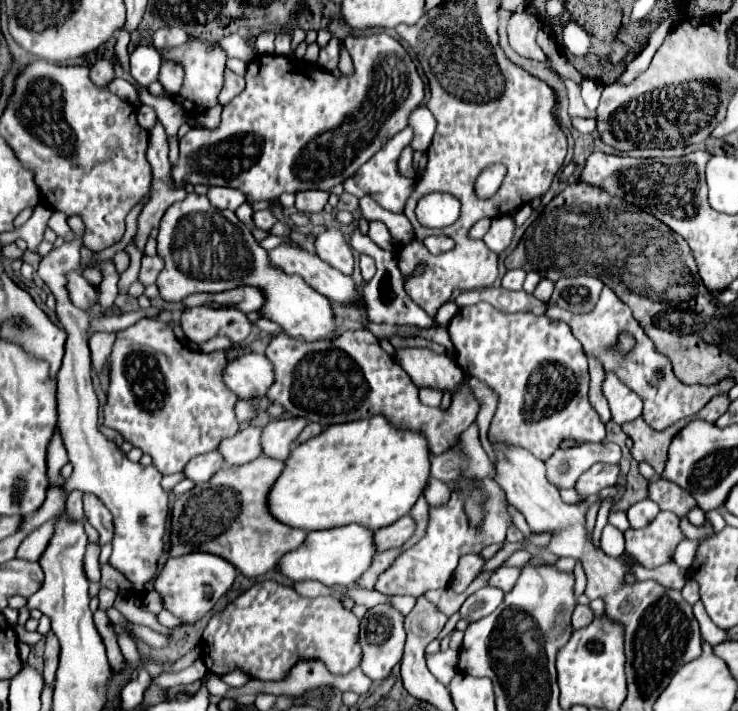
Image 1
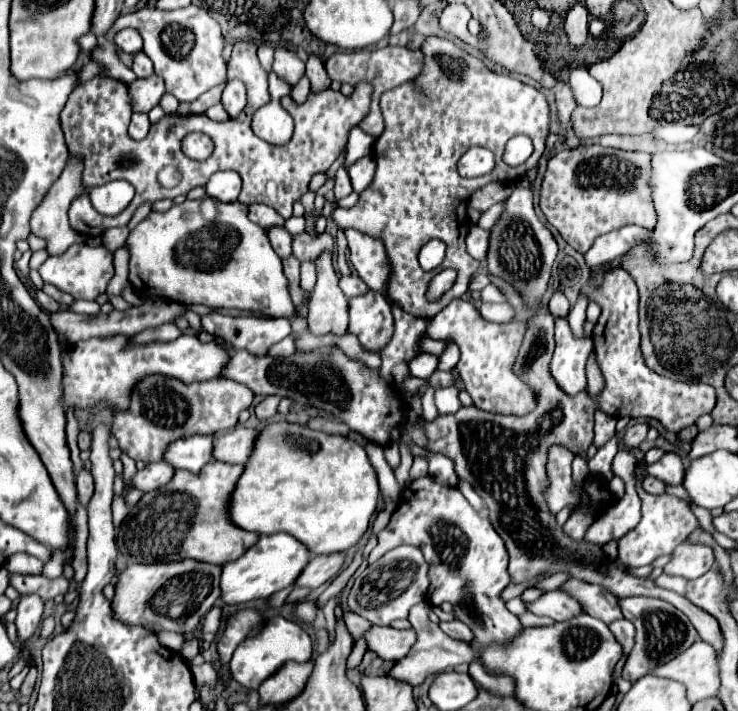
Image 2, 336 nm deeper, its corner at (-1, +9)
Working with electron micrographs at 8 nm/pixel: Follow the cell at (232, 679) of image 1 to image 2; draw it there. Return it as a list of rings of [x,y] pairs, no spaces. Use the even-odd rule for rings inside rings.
[[[273,617],[269,619],[263,629],[255,637],[247,637],[237,649],[231,659],[231,673],[233,679],[245,687],[245,689],[257,689],[271,673],[275,673],[285,661],[293,659],[299,663],[309,661],[313,655],[313,639],[311,635],[295,621],[289,621],[285,617]]]

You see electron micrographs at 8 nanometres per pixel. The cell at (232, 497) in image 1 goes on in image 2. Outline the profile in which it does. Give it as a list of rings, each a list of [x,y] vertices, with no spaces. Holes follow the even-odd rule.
[[[211,461],[199,473],[177,471],[167,485],[145,493],[137,505],[129,507],[129,515],[125,517],[117,537],[117,547],[127,559],[127,563],[161,563],[161,561],[177,561],[177,559],[197,559],[205,563],[223,565],[243,555],[243,551],[247,551],[247,547],[251,547],[251,543],[255,543],[259,535],[251,531],[243,531],[235,527],[235,523],[231,523],[229,499],[231,499],[231,491],[235,489],[235,483],[239,481],[239,475],[243,475],[243,465]]]

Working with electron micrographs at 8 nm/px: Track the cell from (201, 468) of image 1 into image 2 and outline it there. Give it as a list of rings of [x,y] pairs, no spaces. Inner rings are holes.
[[[157,461],[157,463],[149,463],[143,471],[137,471],[133,485],[141,491],[153,491],[155,487],[163,487],[163,483],[171,481],[171,475],[175,475],[175,467],[171,467],[169,463]]]

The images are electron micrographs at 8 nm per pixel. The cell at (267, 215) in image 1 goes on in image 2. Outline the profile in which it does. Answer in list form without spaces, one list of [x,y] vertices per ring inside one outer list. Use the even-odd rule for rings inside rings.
[[[275,225],[275,227],[269,227],[267,233],[269,233],[271,245],[273,245],[273,249],[277,251],[277,255],[279,255],[281,259],[285,259],[285,257],[291,253],[291,241],[293,241],[293,237],[289,235],[289,231],[287,231],[285,227]]]

